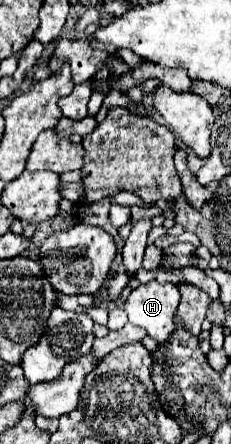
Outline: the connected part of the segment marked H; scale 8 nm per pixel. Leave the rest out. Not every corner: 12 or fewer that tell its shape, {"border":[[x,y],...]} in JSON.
{"border":[[152,280],[124,310],[158,344],[170,340],[180,292]]}

